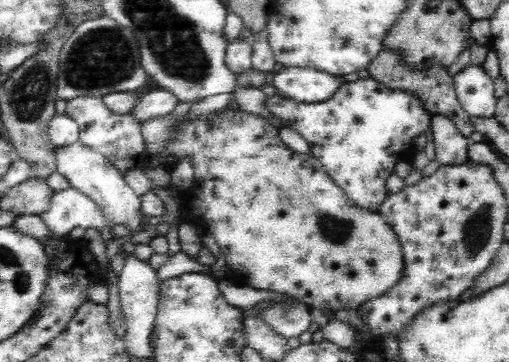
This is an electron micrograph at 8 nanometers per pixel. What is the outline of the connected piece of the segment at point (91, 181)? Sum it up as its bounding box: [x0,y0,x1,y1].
[54,141,142,233]

